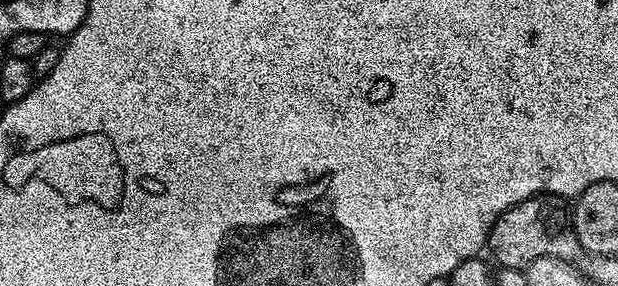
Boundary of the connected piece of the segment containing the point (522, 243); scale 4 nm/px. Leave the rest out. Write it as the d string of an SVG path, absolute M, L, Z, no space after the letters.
M540 195L525 199L509 207L492 225L488 240L488 251L494 254L499 268L514 267L525 269L536 257L556 257L574 261L583 254L580 241L574 232L571 212L561 198Z

